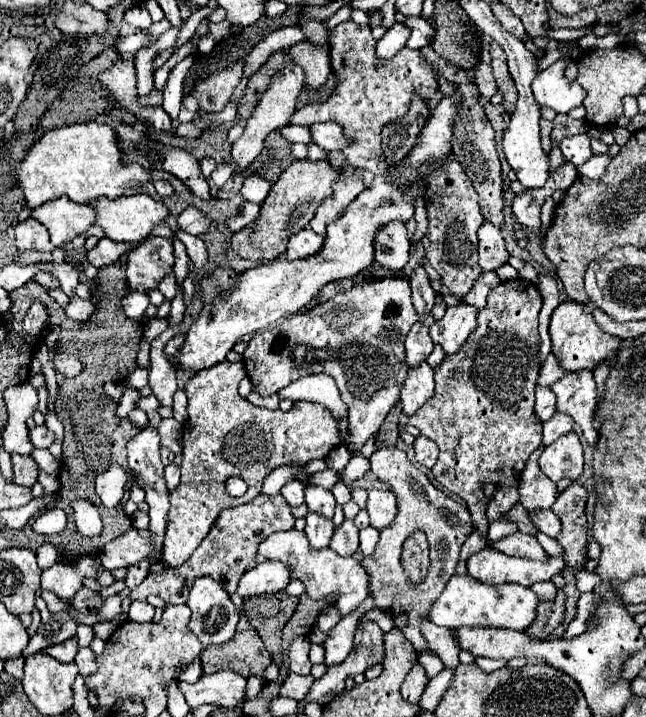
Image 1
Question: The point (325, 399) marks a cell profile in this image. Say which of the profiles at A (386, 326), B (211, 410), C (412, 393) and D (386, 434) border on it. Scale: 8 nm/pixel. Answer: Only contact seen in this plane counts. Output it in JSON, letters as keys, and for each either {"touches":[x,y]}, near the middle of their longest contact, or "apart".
{"A":{"touches":[338,390]},"B":{"touches":[327,409]},"C":"apart","D":"apart"}

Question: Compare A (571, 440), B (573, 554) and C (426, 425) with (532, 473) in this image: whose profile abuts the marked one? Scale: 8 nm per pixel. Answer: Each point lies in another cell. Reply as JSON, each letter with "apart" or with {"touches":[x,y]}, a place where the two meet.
{"A":{"touches":[542,470]},"B":{"touches":[554,501]},"C":{"touches":[526,461]}}

